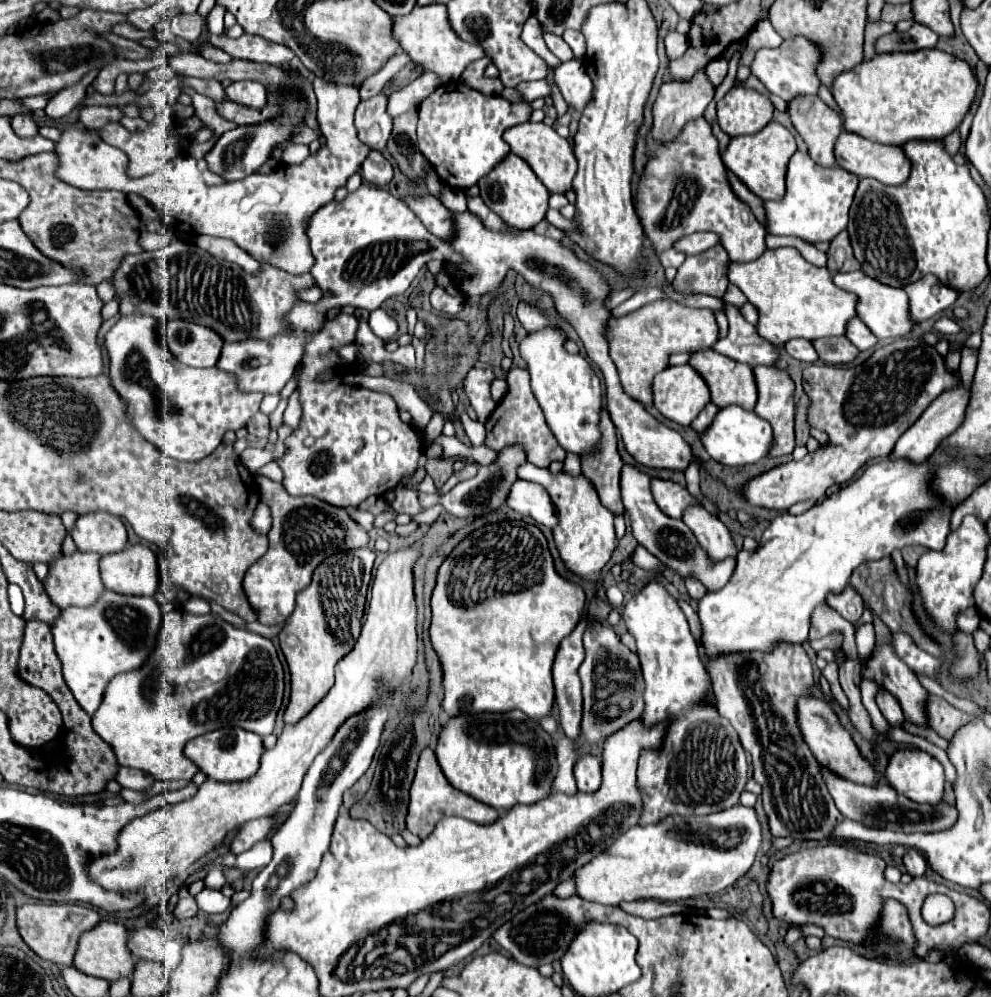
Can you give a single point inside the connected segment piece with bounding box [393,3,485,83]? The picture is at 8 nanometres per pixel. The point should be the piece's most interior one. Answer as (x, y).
(427, 35)

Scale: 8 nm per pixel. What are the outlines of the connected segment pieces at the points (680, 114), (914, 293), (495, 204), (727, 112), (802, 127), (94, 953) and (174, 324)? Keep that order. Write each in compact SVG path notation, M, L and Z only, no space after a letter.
M705 71L697 73L695 79L687 82L664 82L659 87L657 99L653 103L653 137L661 143L669 143L673 135L677 135L687 121L693 117L701 117L709 101L713 99L715 87L705 77Z
M925 275L919 281L909 283L905 293L909 297L909 313L917 323L949 309L961 295L957 289L941 283L933 275Z
M509 153L499 165L495 165L495 169L487 173L487 177L481 177L481 181L477 181L477 187L483 203L515 229L533 229L549 207L549 191L545 189L545 185L541 185L541 181L537 181L533 169L529 169L525 161L513 153Z
M735 85L717 103L717 121L729 137L737 137L763 129L771 121L773 111L775 107L767 95Z
M801 95L787 103L793 127L805 141L809 155L823 167L835 167L833 143L843 131L837 111L827 107L819 97Z
M99 921L93 929L85 931L79 937L77 953L73 957L73 967L79 969L85 975L101 977L101 979L107 979L107 981L117 981L121 977L131 979L135 959L131 955L131 951L127 949L127 937L129 937L129 931L123 925L111 923L111 921Z
M173 319L161 325L163 341L169 345L177 361L189 367L213 367L221 355L223 339L209 327Z

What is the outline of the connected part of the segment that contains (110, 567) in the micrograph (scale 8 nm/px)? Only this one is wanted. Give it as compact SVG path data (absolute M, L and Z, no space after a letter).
M127 545L117 553L107 553L99 561L103 585L123 595L155 595L159 587L159 567L155 553L145 545Z

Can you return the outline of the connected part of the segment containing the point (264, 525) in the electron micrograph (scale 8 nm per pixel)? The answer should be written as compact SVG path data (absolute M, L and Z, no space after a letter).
M255 511L251 527L253 527L257 533L265 533L265 535L267 535L269 529L271 529L271 511Z

